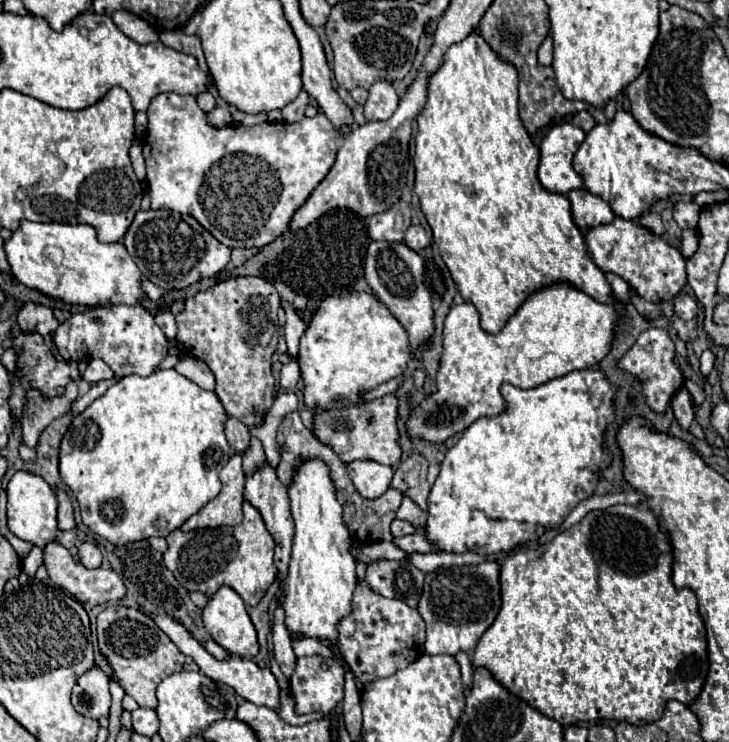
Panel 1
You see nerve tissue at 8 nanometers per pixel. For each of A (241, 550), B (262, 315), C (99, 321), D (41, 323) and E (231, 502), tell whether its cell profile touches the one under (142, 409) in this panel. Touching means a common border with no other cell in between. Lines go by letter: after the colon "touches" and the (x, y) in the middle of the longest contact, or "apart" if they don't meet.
A: touches (171, 531)
B: touches (222, 403)
C: touches (137, 374)
D: apart
E: touches (213, 497)

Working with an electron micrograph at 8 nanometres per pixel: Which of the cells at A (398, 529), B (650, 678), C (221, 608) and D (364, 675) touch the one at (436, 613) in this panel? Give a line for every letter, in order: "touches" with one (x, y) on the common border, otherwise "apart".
A: apart
B: touches (498, 612)
C: apart
D: touches (424, 628)

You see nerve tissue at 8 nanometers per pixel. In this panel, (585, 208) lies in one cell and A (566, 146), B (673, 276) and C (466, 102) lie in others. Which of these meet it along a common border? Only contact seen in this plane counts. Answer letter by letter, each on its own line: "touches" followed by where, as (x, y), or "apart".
A: touches (574, 189)
B: touches (600, 224)
C: touches (571, 214)

